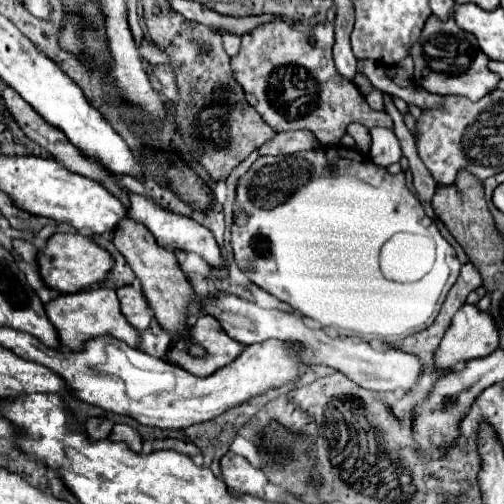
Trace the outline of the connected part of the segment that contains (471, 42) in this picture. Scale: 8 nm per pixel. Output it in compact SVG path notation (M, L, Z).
M429 16L421 40L411 48L411 56L415 62L413 82L435 94L455 94L477 102L481 96L495 90L501 80L495 72L487 68L489 56L481 52L475 36L461 30L453 18L441 22L437 16Z

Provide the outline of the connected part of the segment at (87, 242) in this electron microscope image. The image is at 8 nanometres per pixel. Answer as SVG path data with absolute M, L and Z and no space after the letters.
M69 232L69 234L53 234L47 240L47 248L39 252L39 272L43 282L59 292L77 292L81 288L95 288L99 282L107 278L111 268L115 266L113 256L97 246L91 238L79 234L79 232Z

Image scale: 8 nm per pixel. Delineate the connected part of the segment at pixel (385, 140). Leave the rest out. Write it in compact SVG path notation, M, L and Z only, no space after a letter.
M373 128L371 130L371 150L369 150L369 158L377 164L387 168L393 162L399 162L401 158L401 146L399 140L395 138L393 130L387 128Z

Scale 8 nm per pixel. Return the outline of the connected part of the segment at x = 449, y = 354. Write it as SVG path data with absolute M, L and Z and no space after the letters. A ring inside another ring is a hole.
M463 304L461 310L453 316L453 322L449 326L449 330L445 332L441 346L437 350L437 366L439 368L455 368L459 362L471 360L471 358L481 358L481 356L489 356L491 352L495 352L499 348L499 330L493 322L493 316L489 316L491 312L483 312L473 304Z

